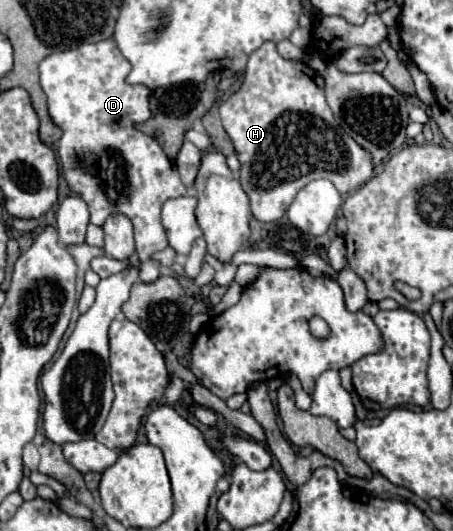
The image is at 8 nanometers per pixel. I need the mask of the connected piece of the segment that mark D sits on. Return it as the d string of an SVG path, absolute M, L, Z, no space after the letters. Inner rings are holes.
M114 39L52 53L40 63L40 81L48 97L50 117L64 131L58 145L58 157L70 189L86 201L90 209L90 223L94 225L102 225L112 213L124 213L134 225L138 257L140 261L148 261L152 253L162 251L168 245L166 231L160 221L160 209L164 201L186 195L186 185L180 181L176 165L166 157L158 141L134 129L134 123L144 123L152 115L148 107L150 91L144 85L128 85L124 81L128 73L130 63L118 51Z

